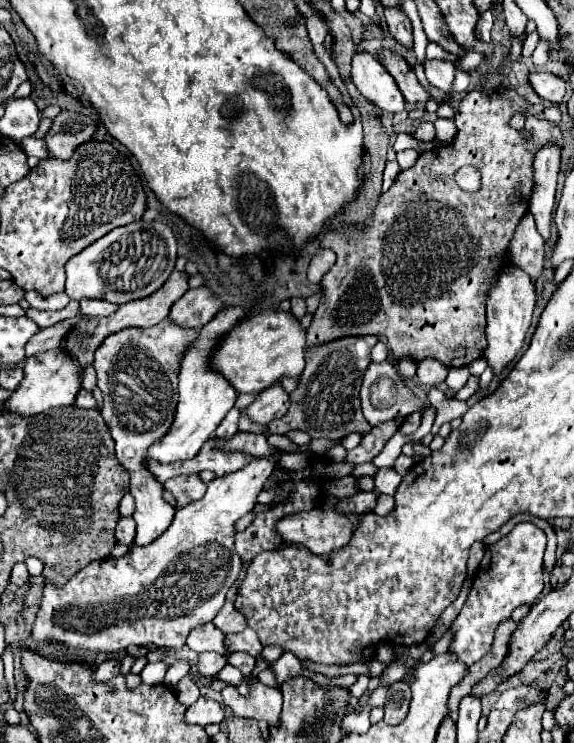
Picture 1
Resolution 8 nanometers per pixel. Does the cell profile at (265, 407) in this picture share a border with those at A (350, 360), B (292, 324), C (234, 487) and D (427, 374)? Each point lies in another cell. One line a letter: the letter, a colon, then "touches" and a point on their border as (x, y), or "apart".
A: touches (285, 412)
B: touches (268, 387)
C: apart
D: apart

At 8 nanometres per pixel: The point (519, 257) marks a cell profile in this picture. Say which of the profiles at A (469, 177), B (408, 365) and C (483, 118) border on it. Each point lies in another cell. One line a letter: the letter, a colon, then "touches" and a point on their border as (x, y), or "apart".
A: apart
B: apart
C: touches (512, 237)

